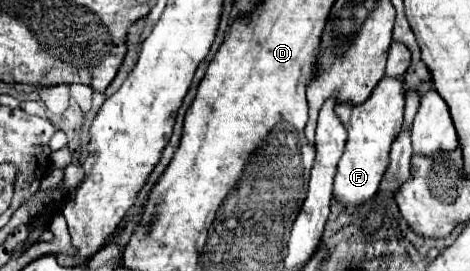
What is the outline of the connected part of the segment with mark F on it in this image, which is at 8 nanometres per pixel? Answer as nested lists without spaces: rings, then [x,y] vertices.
[[[382,78],[372,90],[370,98],[360,106],[336,106],[336,114],[348,132],[346,148],[338,164],[334,180],[334,198],[344,208],[358,208],[374,198],[380,188],[384,170],[388,166],[388,150],[400,134],[402,112],[404,112],[404,90],[402,78]]]

